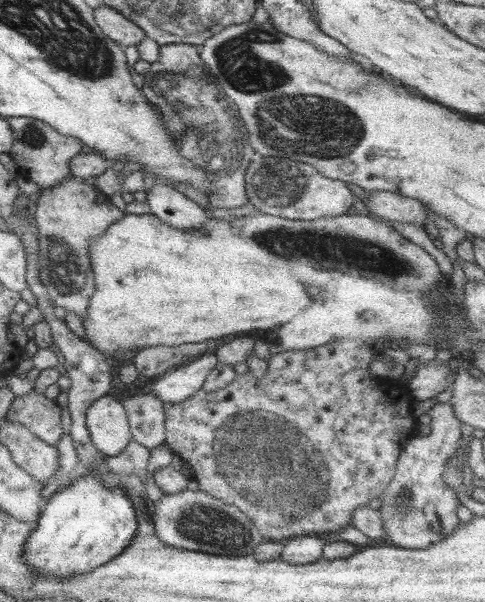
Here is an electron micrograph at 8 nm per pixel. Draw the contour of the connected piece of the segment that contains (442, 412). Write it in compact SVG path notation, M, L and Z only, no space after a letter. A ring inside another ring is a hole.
M449 403L434 404L427 414L432 418L430 434L417 435L405 444L397 460L395 475L385 488L384 494L380 496L382 506L378 512L381 514L385 530L385 536L380 542L392 544L394 548L430 548L430 545L438 544L460 524L456 515L456 508L460 503L457 492L443 481L442 475L460 448L458 443L462 438L462 423L456 418ZM428 502L432 502L436 508L441 531L434 532L423 518L423 508L426 508Z

